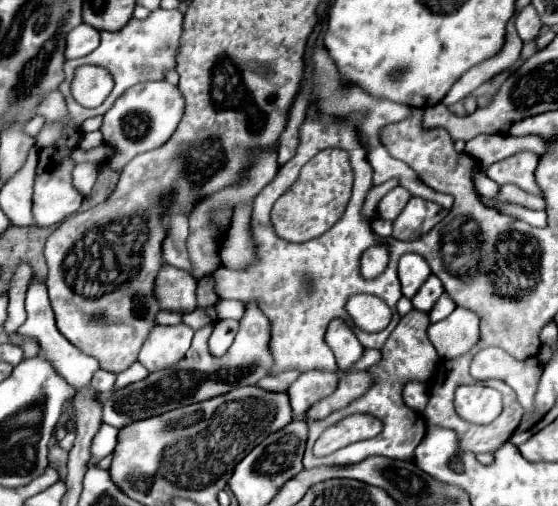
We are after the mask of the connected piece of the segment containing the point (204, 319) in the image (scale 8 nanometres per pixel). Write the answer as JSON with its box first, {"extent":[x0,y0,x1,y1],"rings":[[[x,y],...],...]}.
{"extent":[182,305,217,331],"rings":[[[215,305],[207,308],[197,308],[193,312],[185,313],[182,323],[189,325],[194,331],[217,319]]]}

